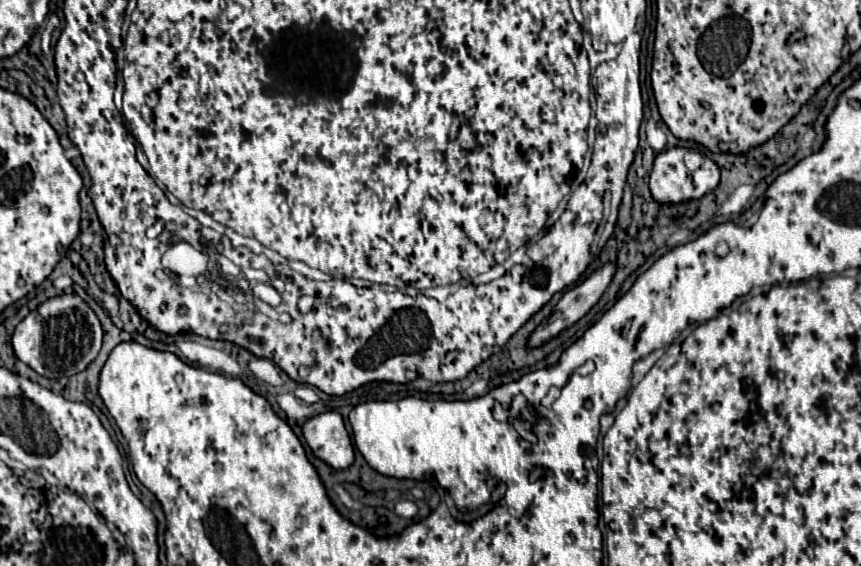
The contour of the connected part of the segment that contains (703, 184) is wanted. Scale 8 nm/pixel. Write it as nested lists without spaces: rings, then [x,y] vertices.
[[[671,148],[657,154],[653,170],[651,170],[651,196],[659,204],[681,204],[689,200],[697,200],[709,192],[713,192],[719,184],[719,168],[713,162],[703,162],[697,170],[687,170],[683,162],[683,148]]]

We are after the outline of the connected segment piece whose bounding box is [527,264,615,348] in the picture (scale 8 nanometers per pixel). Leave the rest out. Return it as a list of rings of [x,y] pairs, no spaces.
[[[607,264],[607,266],[599,268],[597,272],[593,272],[579,286],[567,290],[561,296],[561,300],[557,302],[549,322],[537,326],[535,332],[531,332],[531,336],[527,340],[527,348],[543,346],[545,342],[553,340],[563,330],[573,326],[577,320],[581,320],[597,304],[597,300],[603,296],[613,274],[615,274],[615,264]]]

